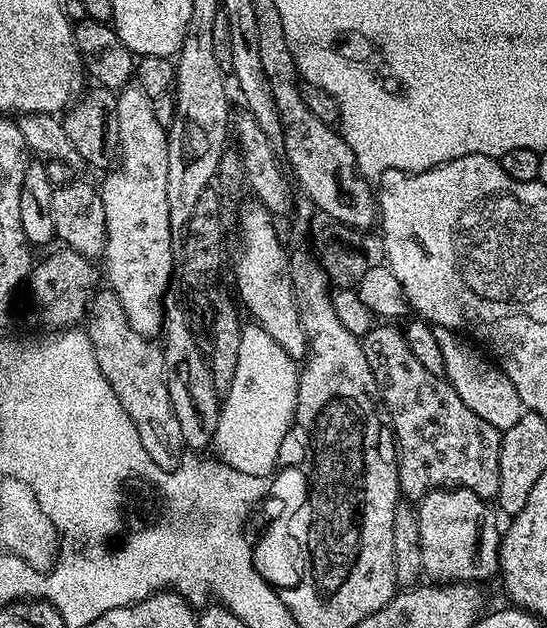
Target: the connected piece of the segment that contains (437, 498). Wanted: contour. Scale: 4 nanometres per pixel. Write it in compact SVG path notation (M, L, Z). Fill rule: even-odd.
M435 488L432 492L427 492L423 500L417 501L416 504L418 510L418 521L420 522L420 550L424 550L423 558L423 570L427 577L431 576L431 581L437 582L438 584L460 584L463 582L483 582L490 575L499 571L498 567L498 546L500 543L500 524L498 528L499 517L496 515L495 509L491 507L487 501L482 500L472 490L467 488Z

